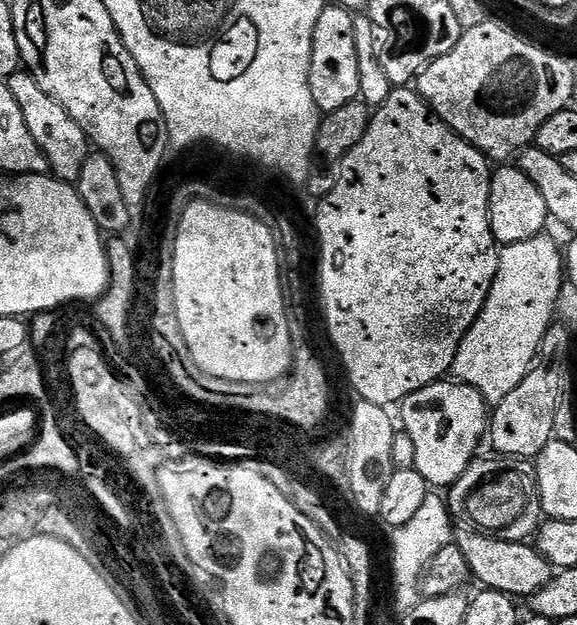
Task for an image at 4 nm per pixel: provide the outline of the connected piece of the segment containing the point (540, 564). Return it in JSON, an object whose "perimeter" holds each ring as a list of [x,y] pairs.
{"perimeter":[[[472,530],[458,531],[455,543],[459,550],[463,550],[463,558],[467,558],[470,577],[478,580],[482,589],[502,592],[514,598],[531,598],[553,581],[553,565],[543,558],[543,554],[532,543],[503,542],[503,538],[487,538]]]}

